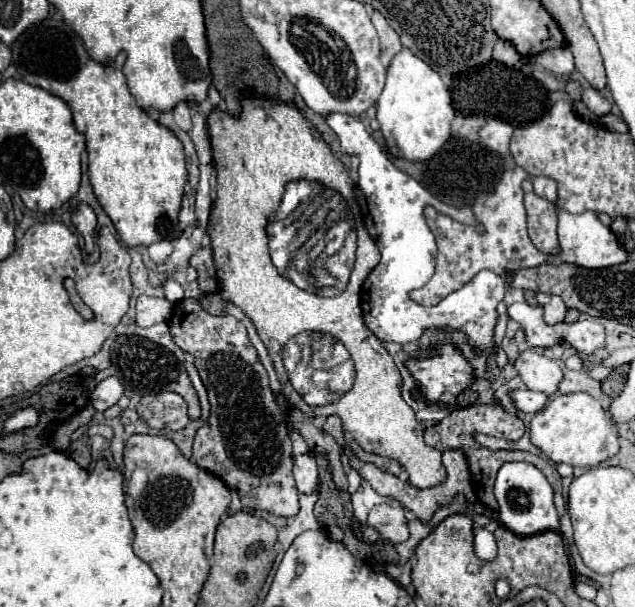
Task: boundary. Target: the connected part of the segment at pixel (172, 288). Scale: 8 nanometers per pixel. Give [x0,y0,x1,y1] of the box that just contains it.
[164,281,184,303]

